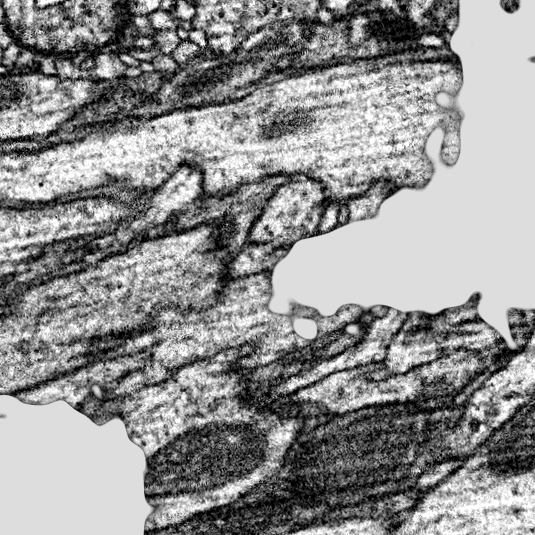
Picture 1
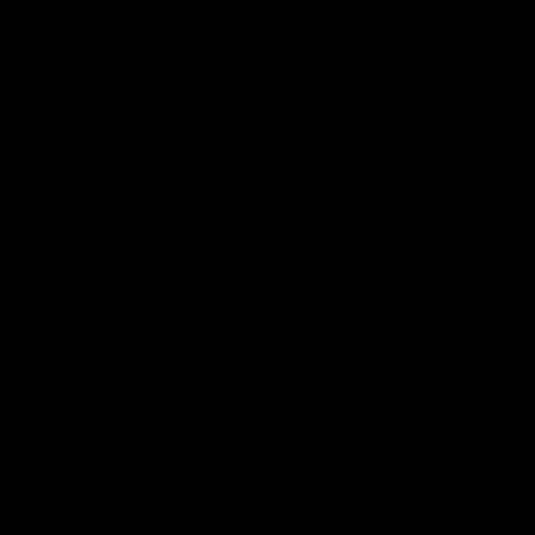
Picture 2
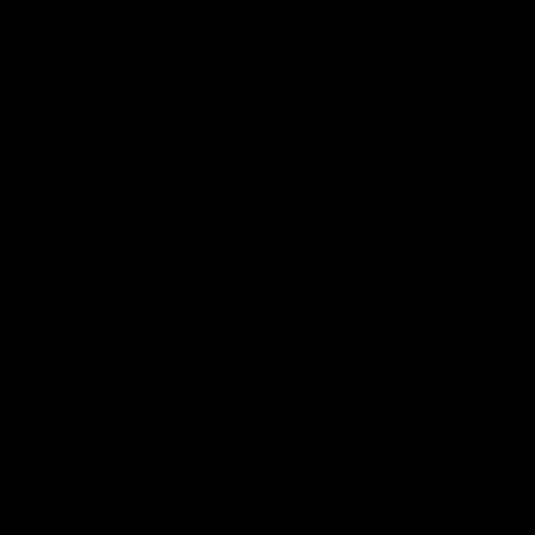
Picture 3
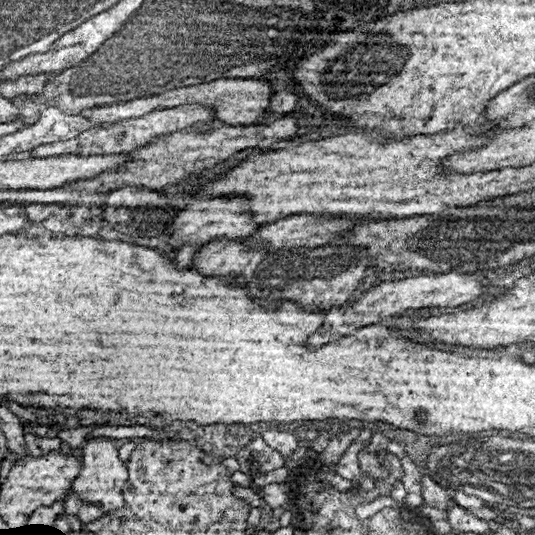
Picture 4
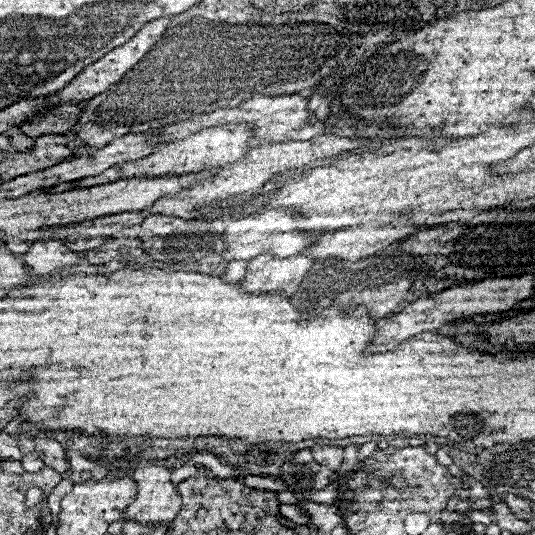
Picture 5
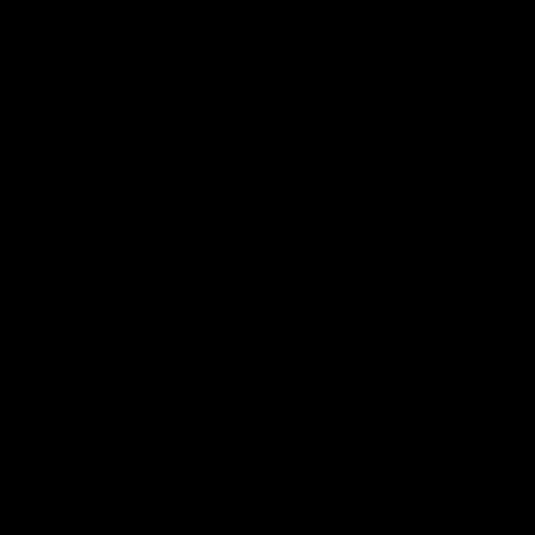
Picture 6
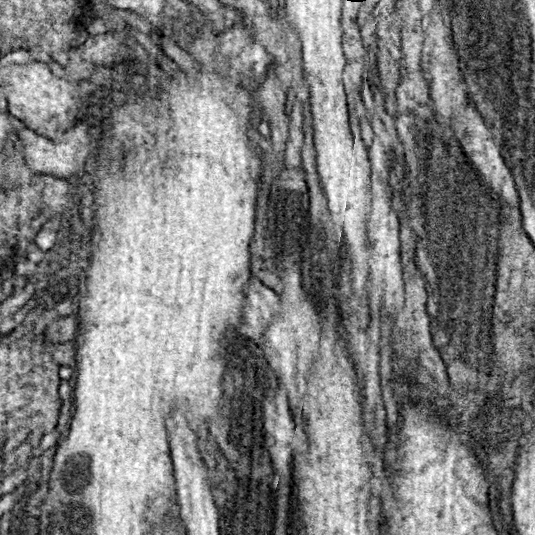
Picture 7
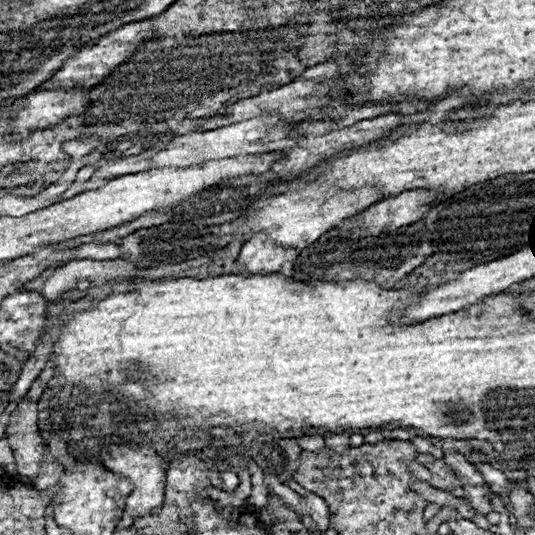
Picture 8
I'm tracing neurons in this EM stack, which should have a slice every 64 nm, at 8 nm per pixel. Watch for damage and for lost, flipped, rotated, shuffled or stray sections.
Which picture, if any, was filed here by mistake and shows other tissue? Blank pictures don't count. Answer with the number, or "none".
none

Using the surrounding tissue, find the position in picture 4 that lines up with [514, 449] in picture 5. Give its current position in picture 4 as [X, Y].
[465, 444]

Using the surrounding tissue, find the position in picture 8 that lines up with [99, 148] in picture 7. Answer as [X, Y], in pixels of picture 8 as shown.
[129, 443]

